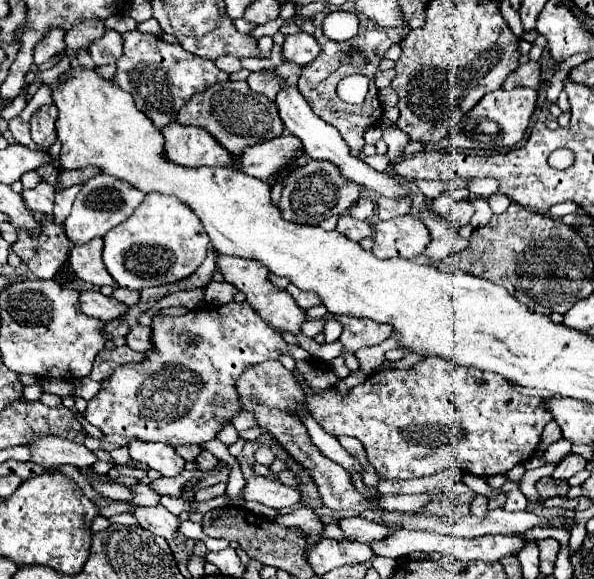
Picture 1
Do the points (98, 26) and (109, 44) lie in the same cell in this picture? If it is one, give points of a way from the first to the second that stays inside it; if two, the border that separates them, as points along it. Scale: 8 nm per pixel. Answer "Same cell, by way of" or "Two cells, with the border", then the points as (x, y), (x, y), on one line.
Two cells, with the border (95, 66), (88, 51), (89, 46), (93, 40), (103, 37), (107, 31)

